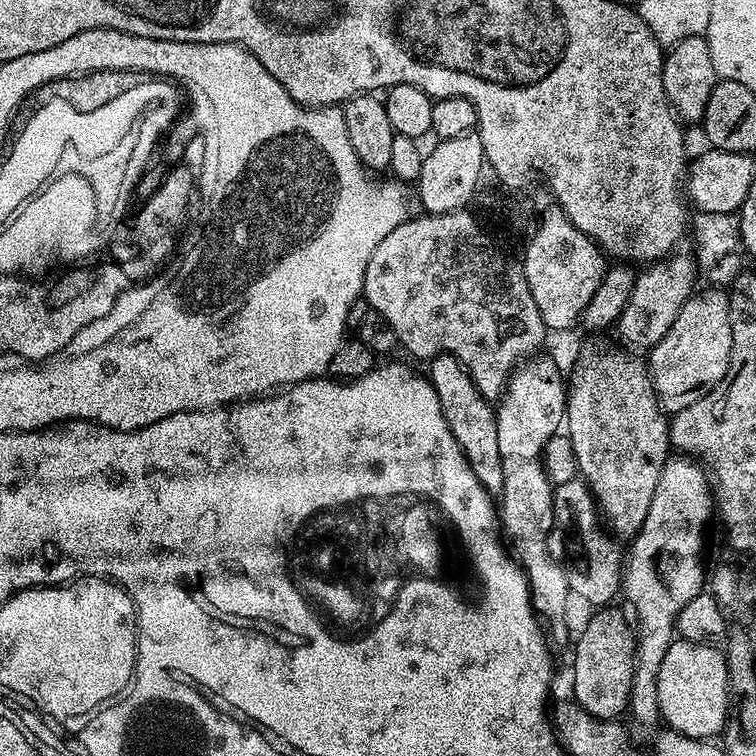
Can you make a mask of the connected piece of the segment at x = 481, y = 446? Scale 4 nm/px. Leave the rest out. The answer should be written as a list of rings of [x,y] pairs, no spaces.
[[[445,352],[441,356],[433,356],[427,361],[426,379],[434,386],[434,394],[438,394],[438,402],[442,406],[442,414],[450,426],[450,434],[458,442],[462,454],[473,474],[482,482],[482,486],[493,494],[504,488],[502,482],[502,458],[498,458],[498,422],[496,409],[474,386],[470,374],[458,362],[456,356]]]

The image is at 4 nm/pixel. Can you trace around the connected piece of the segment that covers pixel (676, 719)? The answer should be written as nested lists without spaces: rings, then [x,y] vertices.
[[[673,639],[658,670],[658,706],[660,720],[669,729],[696,740],[719,737],[728,717],[728,667],[723,651],[715,644]]]

